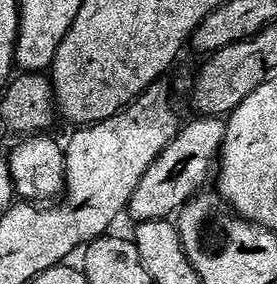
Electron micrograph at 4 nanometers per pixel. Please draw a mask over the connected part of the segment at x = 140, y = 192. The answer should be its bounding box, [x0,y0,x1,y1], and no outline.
[128,117,226,224]

